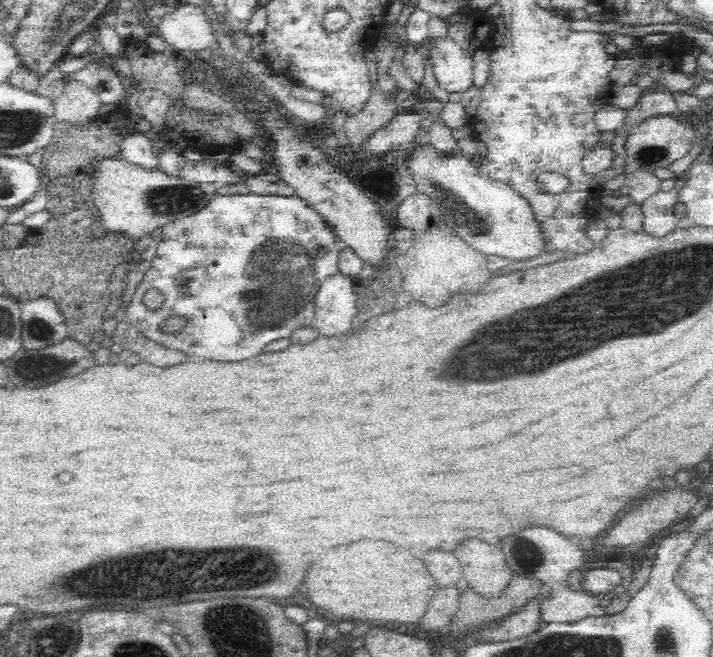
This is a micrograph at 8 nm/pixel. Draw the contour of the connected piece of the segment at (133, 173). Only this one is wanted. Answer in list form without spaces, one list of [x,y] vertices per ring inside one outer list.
[[[123,158],[106,159],[94,167],[94,192],[91,196],[100,208],[106,228],[112,232],[126,232],[134,240],[150,236],[150,232],[170,221],[196,214],[214,198],[219,186],[187,181],[162,172],[158,167],[145,169]]]

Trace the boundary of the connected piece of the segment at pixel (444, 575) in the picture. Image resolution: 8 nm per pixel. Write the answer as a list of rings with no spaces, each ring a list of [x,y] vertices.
[[[430,550],[424,556],[424,564],[426,568],[432,572],[432,576],[436,578],[438,586],[449,586],[456,584],[462,578],[462,568],[458,558],[452,552],[444,552],[444,550]]]

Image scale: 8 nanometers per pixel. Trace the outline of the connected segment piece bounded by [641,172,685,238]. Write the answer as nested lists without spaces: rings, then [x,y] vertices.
[[[684,172],[675,180],[675,185],[668,192],[658,191],[641,203],[643,210],[642,232],[654,238],[664,238],[677,227],[678,216],[674,215],[674,204],[679,202],[680,189],[685,185]]]

